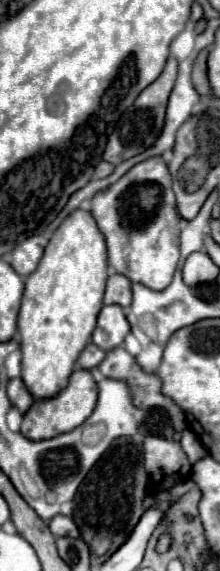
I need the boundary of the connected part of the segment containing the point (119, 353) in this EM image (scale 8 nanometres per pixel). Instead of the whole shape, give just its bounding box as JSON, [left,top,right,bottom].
[100,348,174,408]

